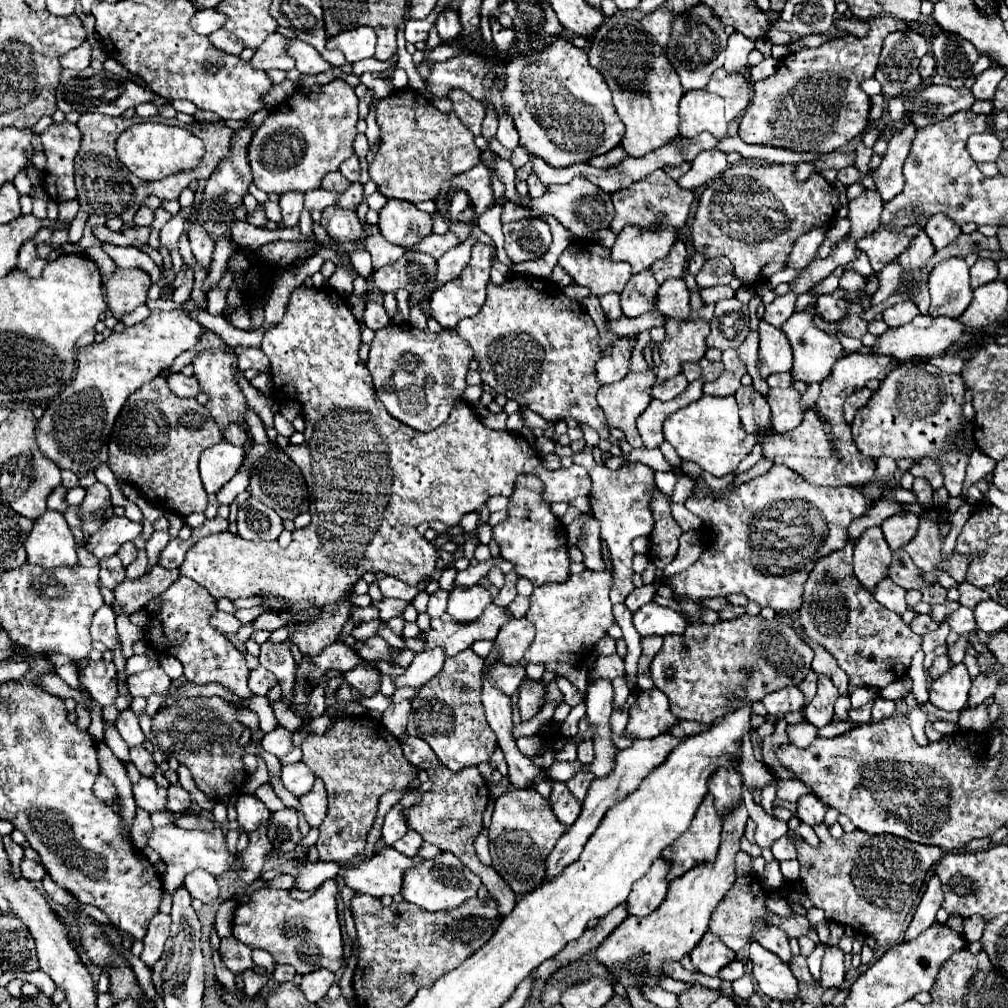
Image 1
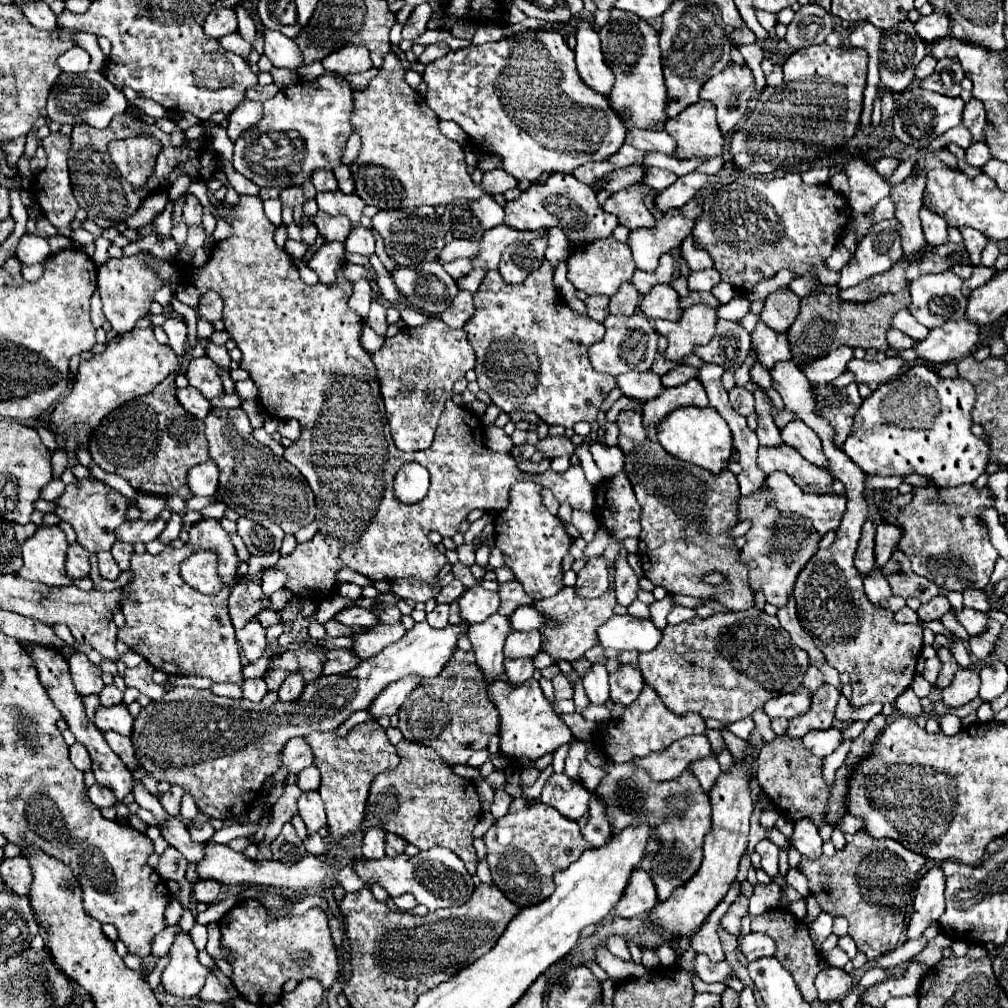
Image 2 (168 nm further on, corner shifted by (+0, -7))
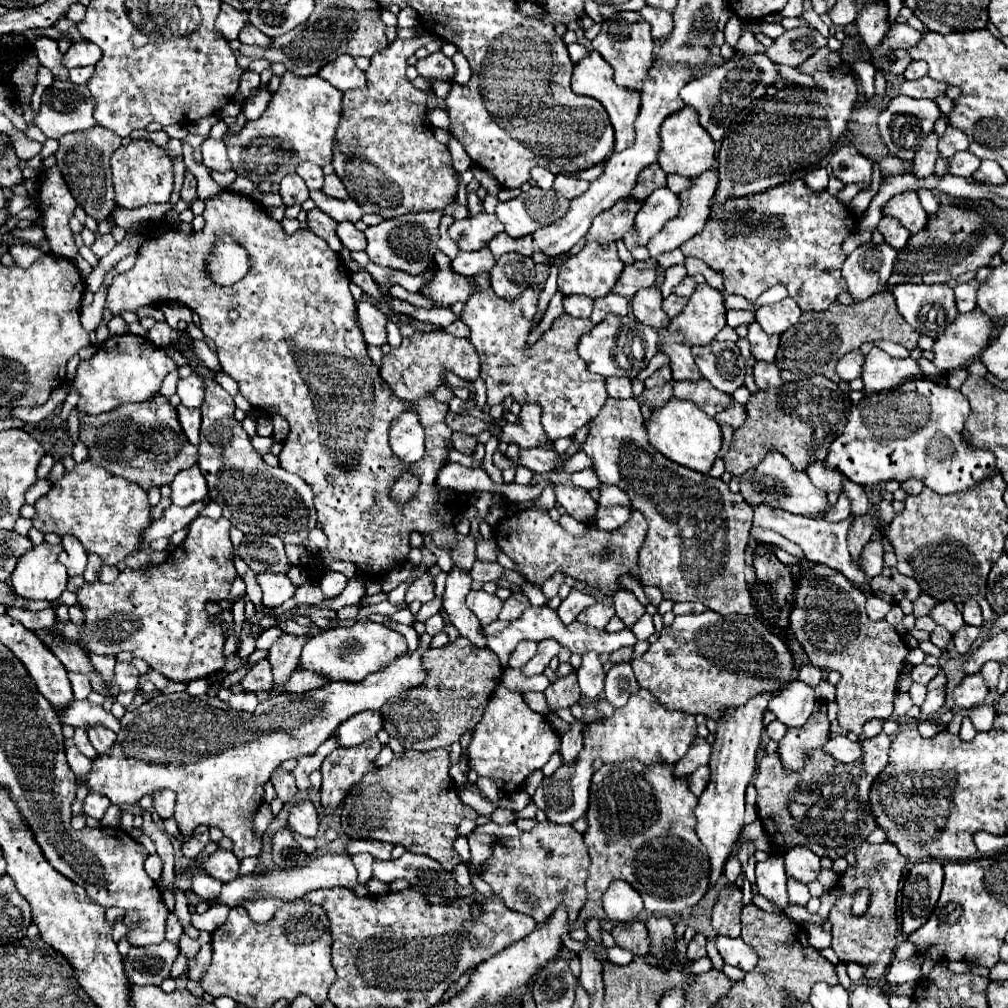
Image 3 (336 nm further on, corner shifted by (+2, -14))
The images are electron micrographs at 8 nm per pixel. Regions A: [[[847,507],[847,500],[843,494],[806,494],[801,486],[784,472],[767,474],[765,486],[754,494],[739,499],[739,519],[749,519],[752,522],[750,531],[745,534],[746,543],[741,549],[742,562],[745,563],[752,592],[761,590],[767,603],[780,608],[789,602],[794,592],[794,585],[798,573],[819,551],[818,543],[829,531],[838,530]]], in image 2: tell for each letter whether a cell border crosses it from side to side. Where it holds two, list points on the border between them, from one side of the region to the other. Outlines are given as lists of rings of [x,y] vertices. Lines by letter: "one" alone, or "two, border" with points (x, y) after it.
A: one

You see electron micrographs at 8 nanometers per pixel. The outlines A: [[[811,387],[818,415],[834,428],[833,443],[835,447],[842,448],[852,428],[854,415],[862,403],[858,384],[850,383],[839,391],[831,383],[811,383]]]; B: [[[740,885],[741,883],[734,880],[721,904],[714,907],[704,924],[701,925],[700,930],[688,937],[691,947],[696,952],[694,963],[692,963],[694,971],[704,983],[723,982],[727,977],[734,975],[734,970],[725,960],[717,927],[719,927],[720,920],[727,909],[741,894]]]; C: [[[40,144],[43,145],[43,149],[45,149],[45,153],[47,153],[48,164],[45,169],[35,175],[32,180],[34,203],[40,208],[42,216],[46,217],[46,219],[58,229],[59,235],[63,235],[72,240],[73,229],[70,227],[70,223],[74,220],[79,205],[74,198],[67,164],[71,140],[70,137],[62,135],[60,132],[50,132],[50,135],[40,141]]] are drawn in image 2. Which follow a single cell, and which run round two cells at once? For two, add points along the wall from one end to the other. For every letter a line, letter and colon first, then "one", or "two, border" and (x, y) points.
A: one
B: two, border (696, 954), (704, 953), (713, 962), (724, 960)
C: one

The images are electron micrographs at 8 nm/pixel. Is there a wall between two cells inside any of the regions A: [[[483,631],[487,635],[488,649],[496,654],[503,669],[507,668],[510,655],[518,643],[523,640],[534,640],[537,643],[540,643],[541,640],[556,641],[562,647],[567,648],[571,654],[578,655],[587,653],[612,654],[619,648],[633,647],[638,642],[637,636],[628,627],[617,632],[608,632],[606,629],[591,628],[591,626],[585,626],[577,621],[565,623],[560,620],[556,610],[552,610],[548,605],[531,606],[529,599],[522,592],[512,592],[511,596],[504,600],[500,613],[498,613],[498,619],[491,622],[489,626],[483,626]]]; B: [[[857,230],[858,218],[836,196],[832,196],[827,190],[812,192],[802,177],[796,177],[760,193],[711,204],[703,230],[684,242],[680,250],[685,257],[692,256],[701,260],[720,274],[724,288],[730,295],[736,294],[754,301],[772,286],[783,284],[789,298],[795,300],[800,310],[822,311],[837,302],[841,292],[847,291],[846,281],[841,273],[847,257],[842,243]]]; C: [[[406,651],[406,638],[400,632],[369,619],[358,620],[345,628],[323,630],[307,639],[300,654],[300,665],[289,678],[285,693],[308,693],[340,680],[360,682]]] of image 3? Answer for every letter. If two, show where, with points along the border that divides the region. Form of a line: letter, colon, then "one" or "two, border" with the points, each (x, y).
A: two, border (531, 607), (528, 607), (515, 619), (498, 619)
B: one
C: two, border (299, 667), (323, 673), (331, 681)

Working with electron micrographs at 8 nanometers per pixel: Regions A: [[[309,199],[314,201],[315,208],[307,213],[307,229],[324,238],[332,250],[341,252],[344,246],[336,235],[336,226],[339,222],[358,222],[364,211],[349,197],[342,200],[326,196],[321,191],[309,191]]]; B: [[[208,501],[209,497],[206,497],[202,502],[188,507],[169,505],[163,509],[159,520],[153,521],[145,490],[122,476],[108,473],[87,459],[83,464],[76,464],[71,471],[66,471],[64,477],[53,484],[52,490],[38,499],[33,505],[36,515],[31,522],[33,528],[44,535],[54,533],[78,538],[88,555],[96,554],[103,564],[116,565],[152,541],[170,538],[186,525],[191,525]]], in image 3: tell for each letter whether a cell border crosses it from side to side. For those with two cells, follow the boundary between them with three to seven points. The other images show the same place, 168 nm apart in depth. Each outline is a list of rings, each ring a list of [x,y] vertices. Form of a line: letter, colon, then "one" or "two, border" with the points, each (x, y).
A: two, border (315, 207), (321, 209), (338, 222)
B: two, border (153, 521), (139, 533), (139, 539), (143, 545)

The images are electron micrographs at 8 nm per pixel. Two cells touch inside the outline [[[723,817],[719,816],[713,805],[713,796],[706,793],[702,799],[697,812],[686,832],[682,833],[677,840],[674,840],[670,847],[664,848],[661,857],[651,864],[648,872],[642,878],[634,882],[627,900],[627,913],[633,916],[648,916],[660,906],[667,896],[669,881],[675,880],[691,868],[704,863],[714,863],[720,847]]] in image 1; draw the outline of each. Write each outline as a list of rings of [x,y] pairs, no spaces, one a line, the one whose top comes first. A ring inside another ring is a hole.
[[[706,793],[706,797],[702,799],[700,806],[698,806],[690,827],[677,840],[674,840],[670,847],[664,848],[661,854],[663,860],[671,862],[671,869],[670,873],[667,874],[667,880],[675,880],[686,874],[691,868],[699,866],[699,864],[714,863],[720,847],[722,827],[723,817],[719,816],[714,808],[713,796],[710,793]]]
[[[658,858],[648,872],[634,882],[627,900],[627,913],[633,916],[648,916],[660,906],[667,896],[671,862]]]

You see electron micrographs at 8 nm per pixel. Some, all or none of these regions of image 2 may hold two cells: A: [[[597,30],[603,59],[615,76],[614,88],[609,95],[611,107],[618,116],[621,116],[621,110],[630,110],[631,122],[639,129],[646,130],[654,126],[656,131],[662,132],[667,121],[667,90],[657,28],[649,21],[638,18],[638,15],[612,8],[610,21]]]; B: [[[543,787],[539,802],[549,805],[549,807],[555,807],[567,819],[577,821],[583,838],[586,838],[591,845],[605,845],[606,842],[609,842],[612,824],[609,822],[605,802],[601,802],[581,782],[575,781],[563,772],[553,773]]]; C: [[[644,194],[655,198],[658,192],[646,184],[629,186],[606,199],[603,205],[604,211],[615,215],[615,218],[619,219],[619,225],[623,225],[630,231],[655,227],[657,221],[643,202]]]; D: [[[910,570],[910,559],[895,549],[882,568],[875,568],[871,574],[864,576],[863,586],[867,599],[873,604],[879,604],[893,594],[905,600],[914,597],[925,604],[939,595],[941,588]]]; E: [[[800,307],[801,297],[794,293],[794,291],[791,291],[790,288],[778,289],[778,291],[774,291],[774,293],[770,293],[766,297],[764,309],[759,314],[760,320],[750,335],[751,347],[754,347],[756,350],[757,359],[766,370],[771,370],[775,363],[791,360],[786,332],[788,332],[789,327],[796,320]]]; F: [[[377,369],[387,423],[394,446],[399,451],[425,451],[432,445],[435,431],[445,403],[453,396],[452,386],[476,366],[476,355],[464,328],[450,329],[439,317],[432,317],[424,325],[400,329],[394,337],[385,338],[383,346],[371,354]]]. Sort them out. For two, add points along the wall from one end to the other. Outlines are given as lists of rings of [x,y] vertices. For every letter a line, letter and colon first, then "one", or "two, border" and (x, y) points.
A: one
B: two, border (593, 796), (589, 800), (587, 811), (577, 822)
C: one
D: two, border (881, 568), (881, 574), (893, 593)
E: two, border (760, 320), (774, 330), (785, 334)
F: one

